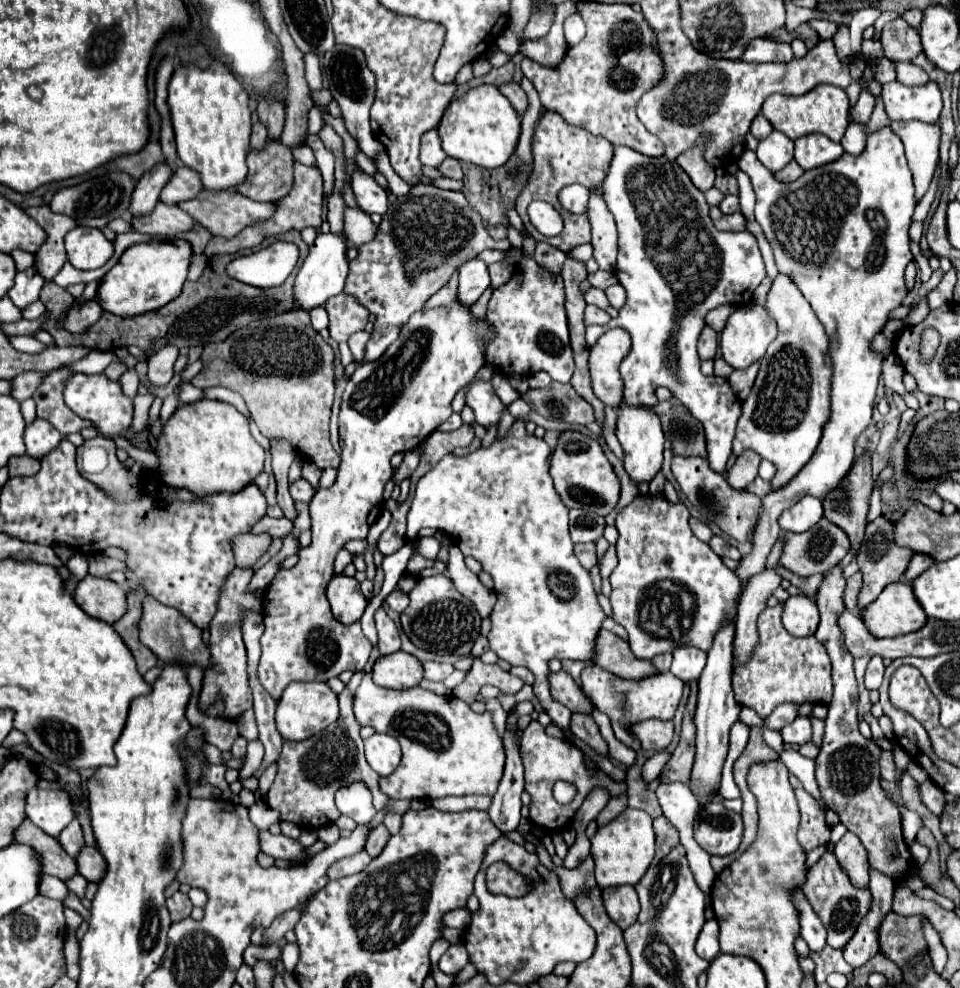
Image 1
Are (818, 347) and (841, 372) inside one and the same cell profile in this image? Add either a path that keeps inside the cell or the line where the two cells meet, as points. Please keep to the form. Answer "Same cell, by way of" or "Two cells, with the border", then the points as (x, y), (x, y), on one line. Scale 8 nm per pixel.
Two cells, with the border (830, 410), (829, 398), (832, 368), (828, 355), (829, 337), (812, 309)

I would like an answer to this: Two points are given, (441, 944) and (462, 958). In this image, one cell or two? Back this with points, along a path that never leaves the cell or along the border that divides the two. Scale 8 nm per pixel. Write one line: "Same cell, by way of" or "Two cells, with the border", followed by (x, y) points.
Two cells, with the border (438, 966), (440, 959), (442, 958), (442, 955), (444, 955), (444, 953), (450, 948), (451, 944)

